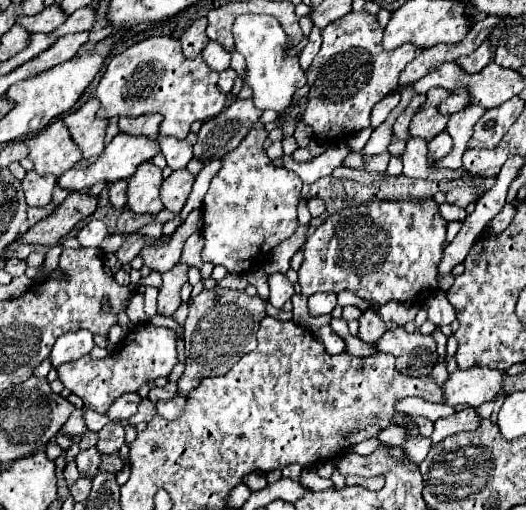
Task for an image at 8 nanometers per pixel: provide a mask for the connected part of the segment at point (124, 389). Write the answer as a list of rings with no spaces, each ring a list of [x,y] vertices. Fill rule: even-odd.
[[[152,323],[138,325],[124,339],[118,355],[104,359],[90,359],[90,355],[80,357],[78,361],[58,367],[58,377],[72,393],[76,393],[86,407],[96,413],[108,413],[110,405],[124,393],[138,391],[142,385],[154,385],[158,377],[168,377],[172,367],[178,363],[176,357],[178,333],[168,327],[156,327]]]

